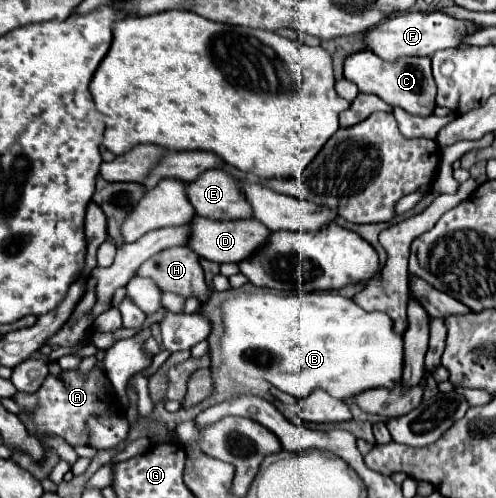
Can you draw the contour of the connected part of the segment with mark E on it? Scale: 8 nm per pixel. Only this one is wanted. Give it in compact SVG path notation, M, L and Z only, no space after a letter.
M220 169L198 175L186 185L186 195L194 211L202 217L220 221L252 217L252 209L248 209L248 201L240 193L238 179Z

